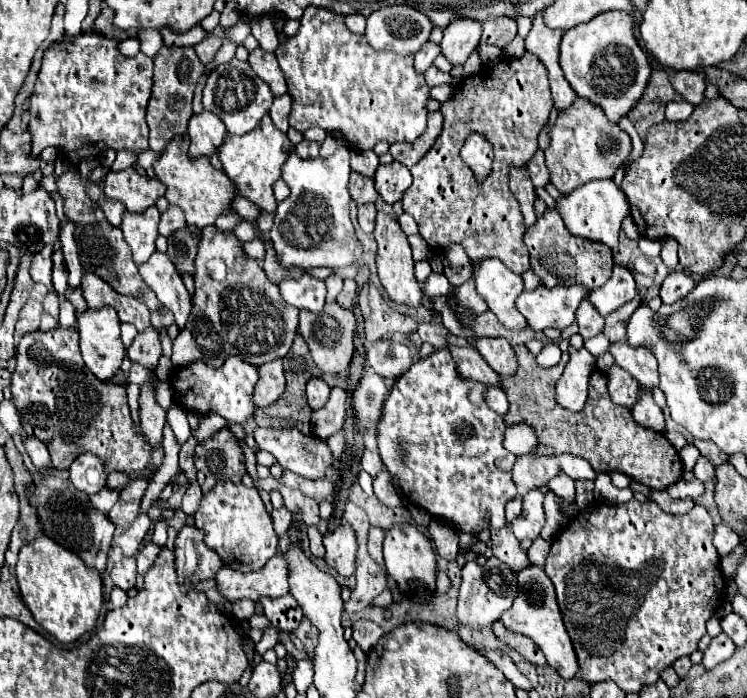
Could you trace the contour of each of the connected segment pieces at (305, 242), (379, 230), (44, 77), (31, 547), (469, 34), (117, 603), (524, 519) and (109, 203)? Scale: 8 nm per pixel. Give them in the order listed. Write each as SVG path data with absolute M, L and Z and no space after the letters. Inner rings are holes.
M346 146L336 148L336 152L328 158L302 160L296 152L288 154L282 178L290 186L290 196L278 202L274 226L270 228L276 258L284 268L342 268L362 258L362 244L356 238L348 216L348 174L350 152Z
M378 212L376 214L376 228L374 228L374 238L378 242L378 256L376 256L376 264L378 264L378 276L382 280L382 286L386 288L386 292L390 294L390 298L398 304L408 304L408 306L420 306L420 298L422 298L422 284L416 280L414 276L414 260L412 260L412 252L410 252L410 244L406 234L402 232L398 220L394 220L390 214L386 212Z
M90 32L76 38L64 38L44 52L38 82L28 100L28 110L32 114L28 130L32 132L34 156L46 146L56 146L72 164L78 164L90 156L100 158L108 148L132 150L136 154L148 148L148 126L144 116L152 88L152 58L146 54L126 58L118 52L116 44L118 42L108 40L98 32Z
M38 536L18 554L16 578L20 596L34 620L58 642L70 644L96 628L102 608L102 580L94 568L88 568L74 552L56 544L48 536Z
M452 20L448 28L444 28L444 40L440 42L440 50L442 54L446 56L446 60L452 64L452 66L462 66L468 56L474 52L476 44L480 42L480 22L476 20Z
M114 586L114 588L112 588L112 594L110 594L110 604L112 604L114 608L122 608L126 602L128 602L128 594L126 594L126 590Z
M532 490L528 492L528 496L524 496L522 514L510 522L510 530L518 540L524 540L524 538L536 540L540 536L540 530L544 526L542 502L544 502L544 494L540 494L538 490Z
M102 198L102 200L98 200L96 204L102 208L102 212L104 212L104 216L106 216L106 220L108 220L110 224L120 226L120 222L122 222L122 214L126 212L126 206L124 206L122 202L118 202L118 200L110 200L110 198Z

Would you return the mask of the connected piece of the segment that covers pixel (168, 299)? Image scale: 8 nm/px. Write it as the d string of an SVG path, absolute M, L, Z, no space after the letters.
M154 252L146 264L138 266L138 270L156 298L174 314L178 328L184 328L192 310L192 302L170 258L162 252Z

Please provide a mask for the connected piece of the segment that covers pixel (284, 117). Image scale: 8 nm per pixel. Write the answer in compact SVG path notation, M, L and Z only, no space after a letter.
M284 94L284 96L280 96L280 98L274 98L274 104L272 104L270 112L268 112L270 118L272 118L272 122L274 122L282 132L288 132L288 114L290 114L290 104L292 104L290 96Z

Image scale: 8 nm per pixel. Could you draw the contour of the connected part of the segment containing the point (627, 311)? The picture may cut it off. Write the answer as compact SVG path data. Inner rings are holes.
M638 294L634 300L630 300L628 304L620 306L616 312L608 314L606 316L606 328L604 328L604 334L610 342L614 340L622 340L626 336L626 324L628 324L628 318L632 316L632 312L642 306L642 294Z

